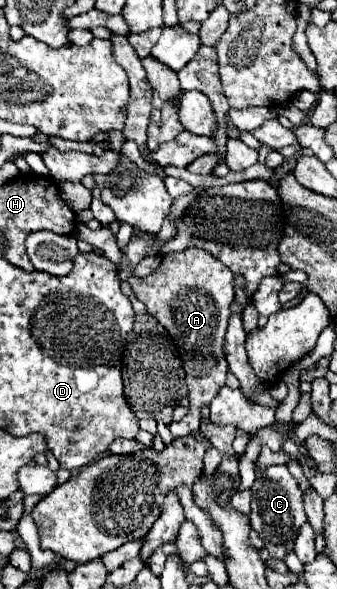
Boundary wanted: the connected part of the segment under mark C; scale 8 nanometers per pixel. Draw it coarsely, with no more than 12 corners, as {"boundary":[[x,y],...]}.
{"boundary":[[286,465],[256,469],[250,525],[270,557],[294,547],[306,521]]}

